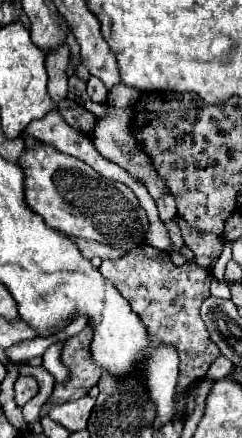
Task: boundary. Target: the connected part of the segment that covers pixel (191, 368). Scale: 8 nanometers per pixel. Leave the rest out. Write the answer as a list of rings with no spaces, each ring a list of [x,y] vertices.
[[[148,244],[138,246],[124,254],[124,258],[104,260],[100,266],[102,276],[106,276],[118,292],[130,302],[132,310],[148,326],[150,336],[156,344],[172,344],[180,354],[180,376],[178,388],[186,388],[200,378],[204,378],[208,366],[220,356],[220,350],[210,340],[206,326],[200,318],[200,304],[210,296],[210,274],[198,264],[174,266],[166,252],[160,252]]]

